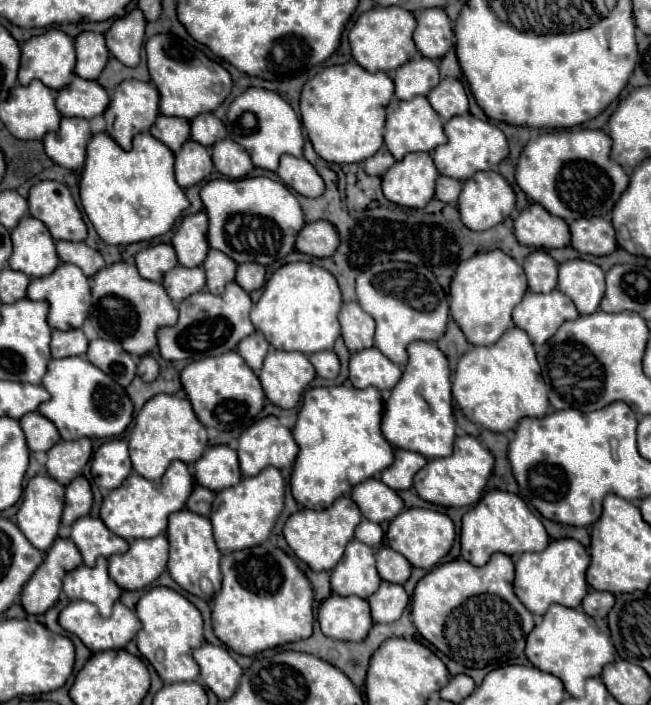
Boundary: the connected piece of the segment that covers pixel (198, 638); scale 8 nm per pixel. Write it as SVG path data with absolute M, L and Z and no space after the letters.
M156 586L148 590L136 604L136 616L142 622L142 630L136 636L140 654L154 666L162 682L192 682L198 678L200 668L192 658L192 648L204 644L202 616L194 604L190 604L182 594L172 588Z

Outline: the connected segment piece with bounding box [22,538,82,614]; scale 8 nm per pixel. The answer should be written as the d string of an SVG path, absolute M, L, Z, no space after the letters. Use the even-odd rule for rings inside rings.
M54 540L52 548L46 552L44 562L22 588L24 610L28 614L44 614L48 608L52 608L60 596L64 574L78 568L80 564L82 556L72 540Z

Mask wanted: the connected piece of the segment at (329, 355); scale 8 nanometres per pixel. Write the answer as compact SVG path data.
M332 350L310 354L310 362L314 364L316 374L326 378L326 380L334 380L338 376L338 372L340 372L340 362L338 362L338 358L336 358L336 354Z

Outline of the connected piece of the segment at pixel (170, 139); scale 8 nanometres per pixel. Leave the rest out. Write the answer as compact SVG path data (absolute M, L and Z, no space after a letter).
M160 114L154 126L150 128L150 134L176 154L182 148L182 144L190 138L190 122Z

